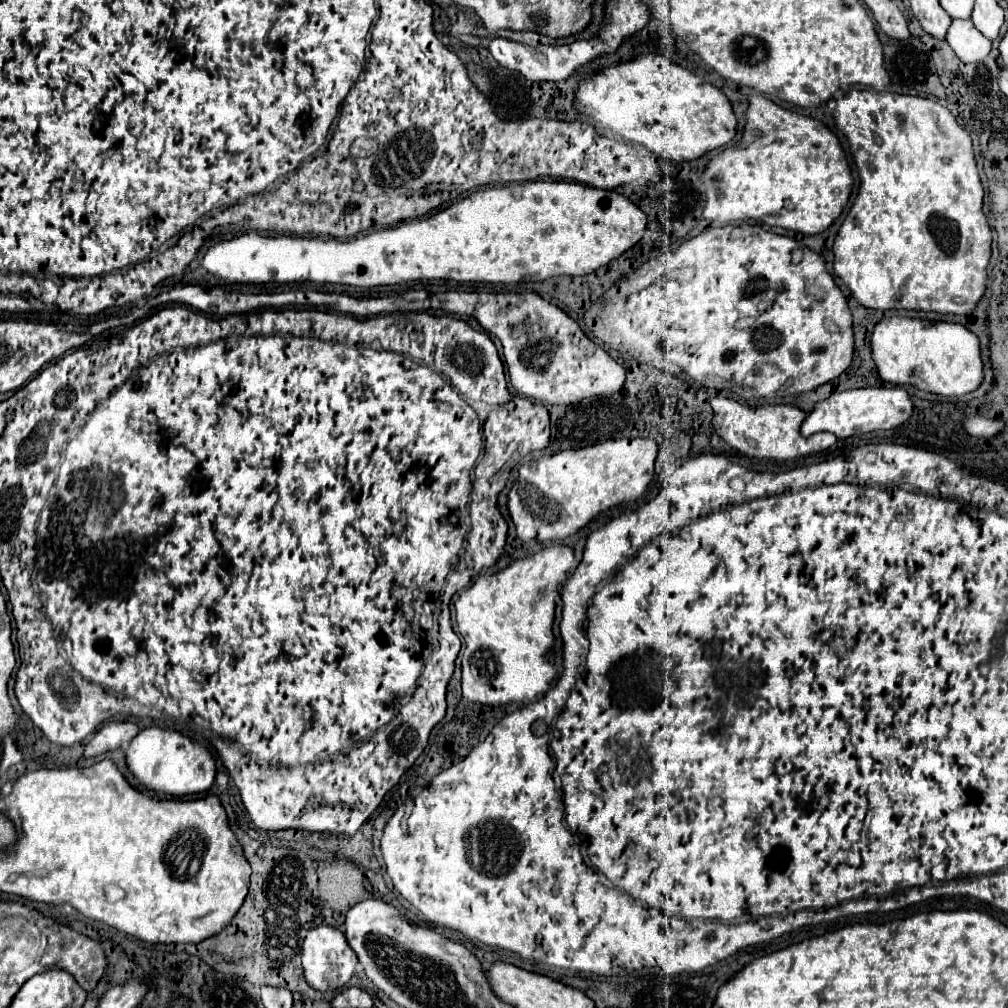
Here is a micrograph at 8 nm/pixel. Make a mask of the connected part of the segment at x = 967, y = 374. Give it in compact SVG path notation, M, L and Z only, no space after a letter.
M893 316L875 324L871 352L879 376L891 384L911 384L925 392L961 396L973 392L983 380L979 338L957 322Z

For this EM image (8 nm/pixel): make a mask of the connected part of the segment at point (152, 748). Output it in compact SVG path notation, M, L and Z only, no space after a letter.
M149 726L141 730L133 742L129 744L127 752L127 768L131 774L157 796L165 798L183 798L207 792L215 782L215 758L213 754L203 748L199 742L191 740L169 728Z

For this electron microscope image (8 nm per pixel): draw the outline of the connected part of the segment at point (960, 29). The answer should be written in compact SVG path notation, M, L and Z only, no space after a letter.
M953 20L947 32L947 42L963 62L981 62L991 52L991 42L971 20Z

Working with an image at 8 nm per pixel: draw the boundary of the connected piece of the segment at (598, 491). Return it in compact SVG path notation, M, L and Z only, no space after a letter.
M651 438L607 440L521 464L519 476L507 494L507 508L517 526L517 536L539 544L565 540L611 506L635 502L655 476L657 452L659 446Z

